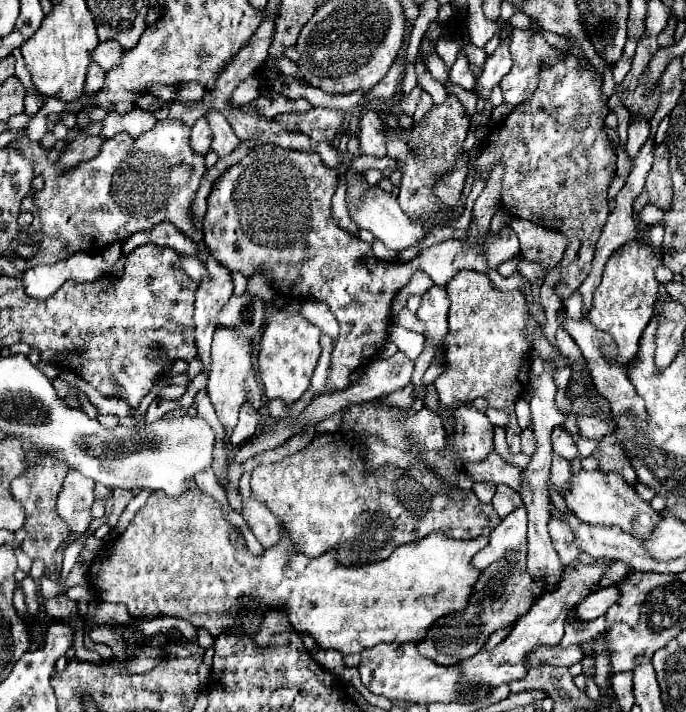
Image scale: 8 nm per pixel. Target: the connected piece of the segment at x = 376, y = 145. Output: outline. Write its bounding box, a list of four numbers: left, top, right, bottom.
[360,110,386,156]

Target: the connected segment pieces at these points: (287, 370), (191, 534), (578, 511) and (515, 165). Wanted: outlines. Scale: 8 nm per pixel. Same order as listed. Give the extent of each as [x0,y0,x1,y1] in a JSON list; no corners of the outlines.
[[258,310,320,404],[88,484,490,656],[562,470,660,540],[476,38,616,300]]

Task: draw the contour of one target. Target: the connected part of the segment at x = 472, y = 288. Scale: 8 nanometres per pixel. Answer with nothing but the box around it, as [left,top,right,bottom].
[434,270,530,452]

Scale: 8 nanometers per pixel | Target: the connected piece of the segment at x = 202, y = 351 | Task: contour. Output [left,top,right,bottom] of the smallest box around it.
[194,258,232,372]

